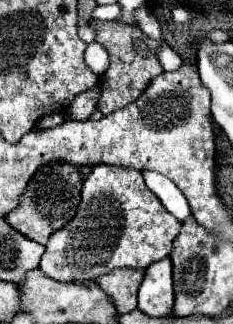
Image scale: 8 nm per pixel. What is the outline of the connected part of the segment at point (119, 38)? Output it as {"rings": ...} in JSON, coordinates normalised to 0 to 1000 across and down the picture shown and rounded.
{"rings":[[[421,65],[412,96],[421,96],[412,127],[472,170],[472,213],[429,238],[438,299],[421,312],[421,336],[446,355],[464,355],[464,349],[489,349],[498,336],[524,336],[524,330],[558,324],[567,312],[584,312],[609,293],[609,281],[635,269],[635,256],[704,213],[678,188],[678,157],[687,157],[678,133],[661,120],[644,120],[635,108],[618,108],[592,83],[524,77],[506,65]]]}

